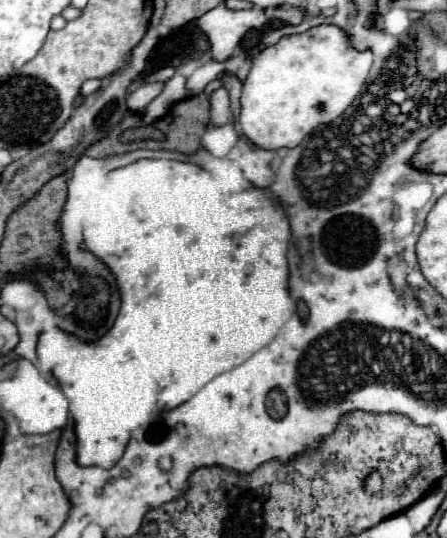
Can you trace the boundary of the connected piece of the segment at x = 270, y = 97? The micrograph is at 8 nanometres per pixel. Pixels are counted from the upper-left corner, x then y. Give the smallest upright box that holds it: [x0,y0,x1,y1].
[240,25,372,149]

